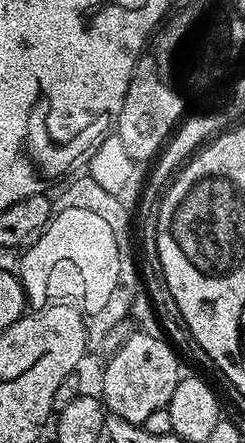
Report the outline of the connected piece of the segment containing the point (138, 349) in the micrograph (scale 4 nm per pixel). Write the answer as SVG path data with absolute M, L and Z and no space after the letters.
M138 331L130 335L118 347L118 352L106 363L102 371L100 398L110 415L120 417L129 423L141 424L156 409L166 408L180 378L177 350L161 334L149 335Z

